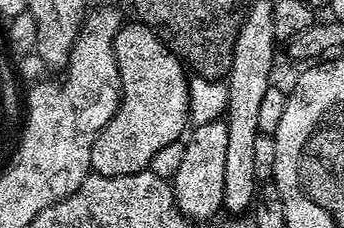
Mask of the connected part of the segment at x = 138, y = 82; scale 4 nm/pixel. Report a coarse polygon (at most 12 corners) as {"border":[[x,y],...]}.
{"border":[[146,25],[113,44],[99,177],[146,172],[190,124],[186,66]]}

